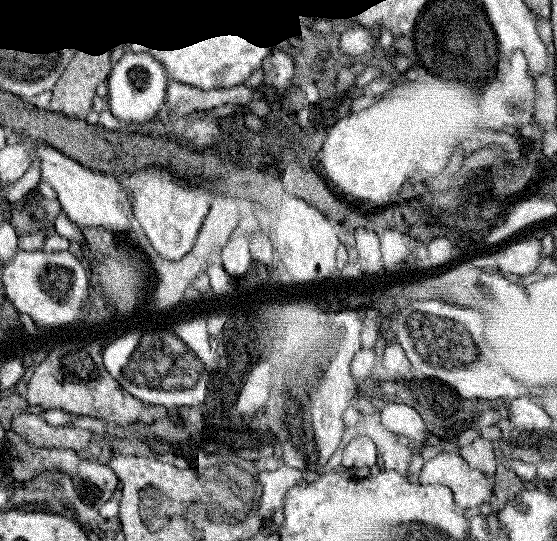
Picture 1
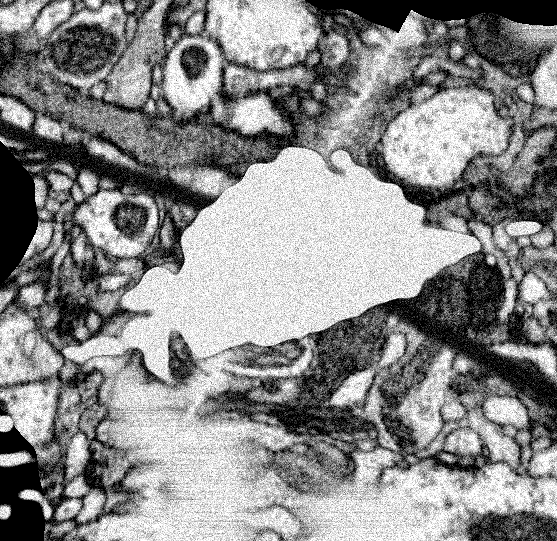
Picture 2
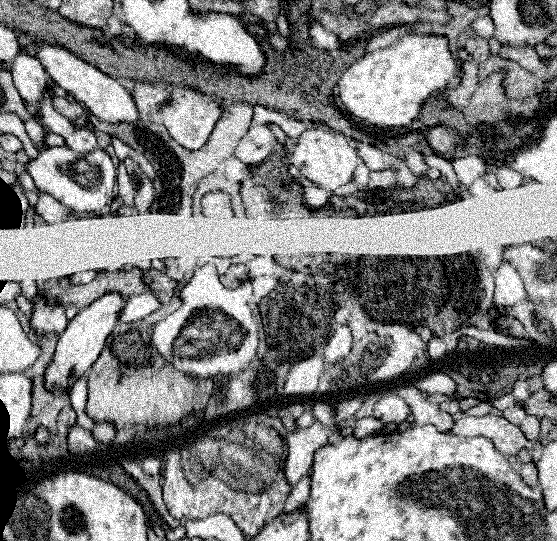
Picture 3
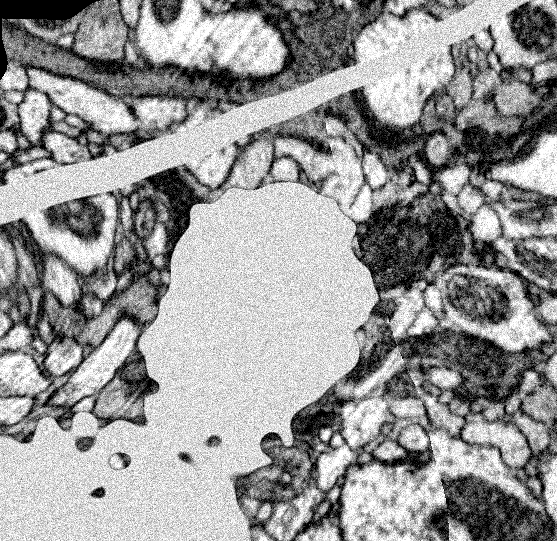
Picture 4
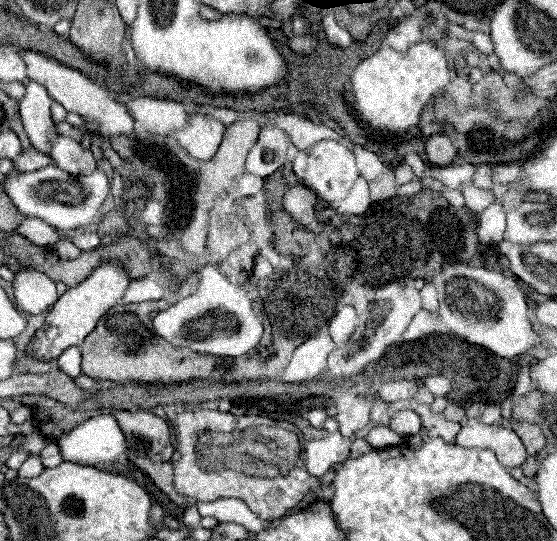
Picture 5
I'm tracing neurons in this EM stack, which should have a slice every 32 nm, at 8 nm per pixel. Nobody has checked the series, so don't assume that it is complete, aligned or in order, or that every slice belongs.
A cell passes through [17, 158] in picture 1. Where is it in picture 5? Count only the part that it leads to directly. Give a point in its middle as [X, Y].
[35, 110]

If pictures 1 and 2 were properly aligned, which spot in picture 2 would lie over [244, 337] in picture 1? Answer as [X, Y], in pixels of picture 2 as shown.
[341, 351]

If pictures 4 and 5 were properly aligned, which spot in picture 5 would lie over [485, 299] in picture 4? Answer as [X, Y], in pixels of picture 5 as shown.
[483, 304]

